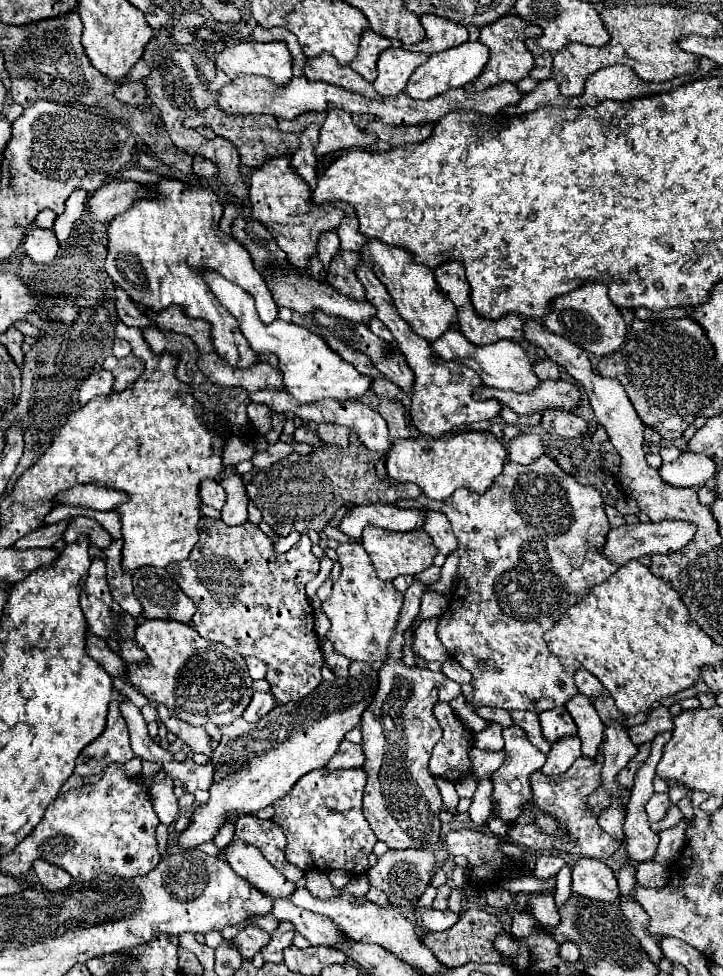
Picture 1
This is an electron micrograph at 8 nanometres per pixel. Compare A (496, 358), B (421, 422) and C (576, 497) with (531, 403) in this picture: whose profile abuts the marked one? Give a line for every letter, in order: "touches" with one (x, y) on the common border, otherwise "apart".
A: touches (512, 390)
B: touches (486, 398)
C: apart

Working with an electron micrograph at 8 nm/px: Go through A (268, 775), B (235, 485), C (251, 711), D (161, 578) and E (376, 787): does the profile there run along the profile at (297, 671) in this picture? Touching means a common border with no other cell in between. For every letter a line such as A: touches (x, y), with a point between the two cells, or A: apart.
A: touches (300, 698)
B: touches (232, 525)
C: touches (273, 697)
D: touches (183, 592)
E: apart

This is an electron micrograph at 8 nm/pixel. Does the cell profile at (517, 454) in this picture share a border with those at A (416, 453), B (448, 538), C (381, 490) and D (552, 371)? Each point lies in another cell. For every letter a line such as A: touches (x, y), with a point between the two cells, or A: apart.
A: touches (506, 452)
B: apart
C: apart
D: apart

